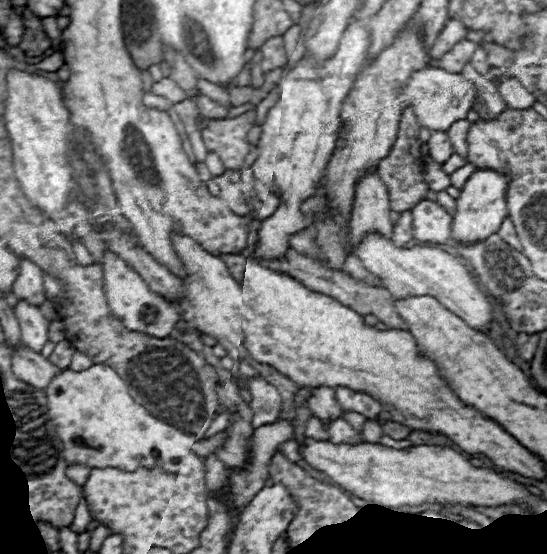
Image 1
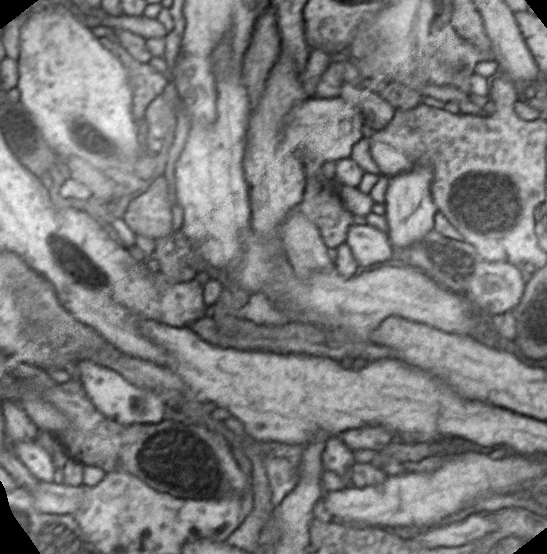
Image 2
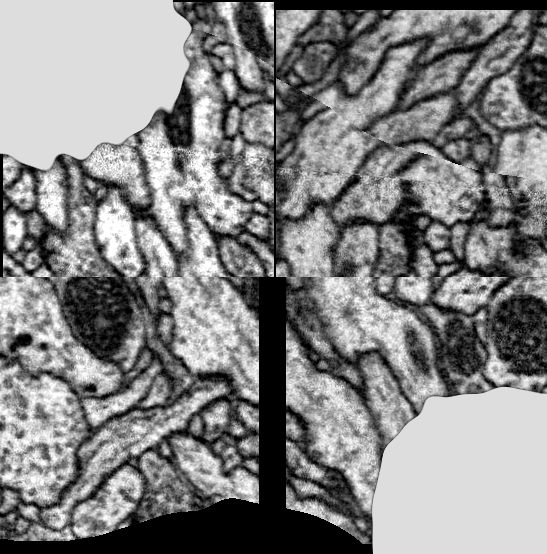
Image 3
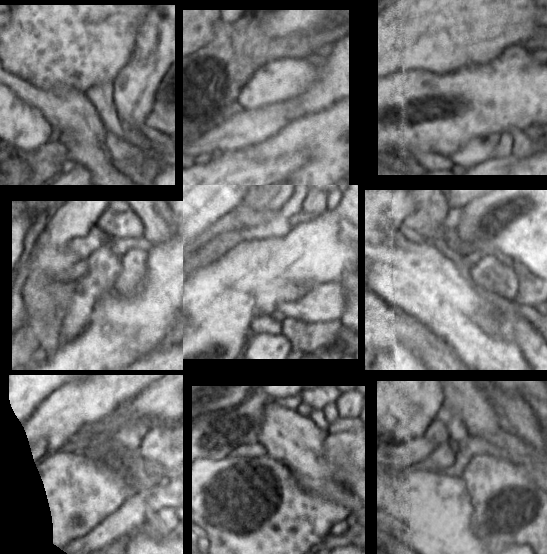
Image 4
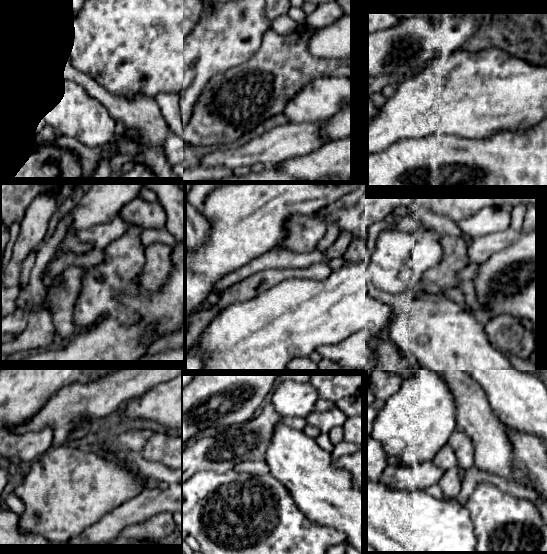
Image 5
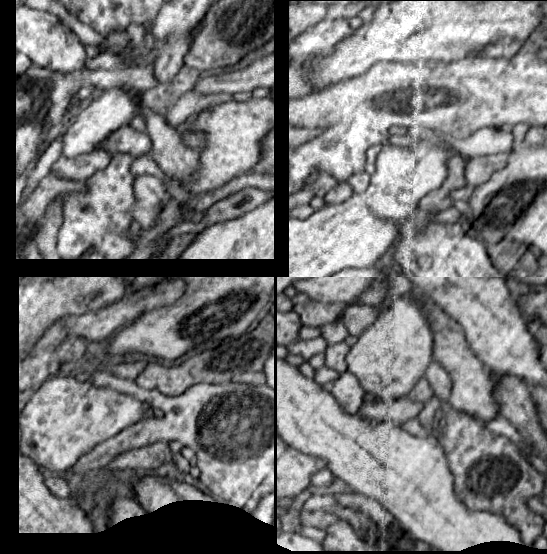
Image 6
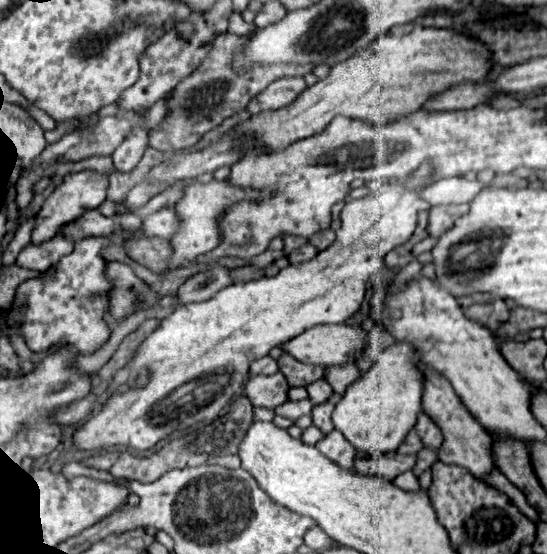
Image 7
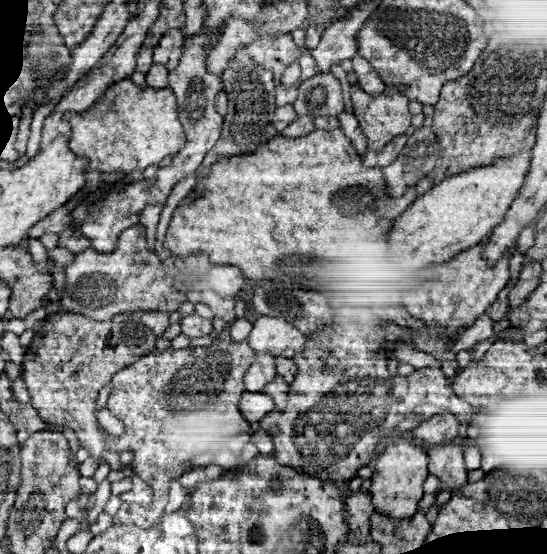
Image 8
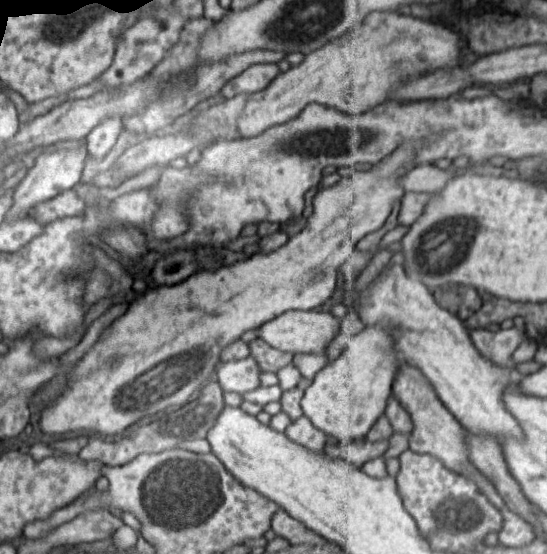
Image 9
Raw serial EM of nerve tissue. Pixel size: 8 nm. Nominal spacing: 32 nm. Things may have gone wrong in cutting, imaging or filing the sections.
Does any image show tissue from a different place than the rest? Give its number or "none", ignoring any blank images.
8

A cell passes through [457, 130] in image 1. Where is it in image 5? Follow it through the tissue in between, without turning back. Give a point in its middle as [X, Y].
[344, 448]

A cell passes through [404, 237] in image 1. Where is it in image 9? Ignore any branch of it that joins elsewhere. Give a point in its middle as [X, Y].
[240, 350]

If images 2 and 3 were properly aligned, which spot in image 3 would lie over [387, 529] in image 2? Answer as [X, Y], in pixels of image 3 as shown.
[205, 501]

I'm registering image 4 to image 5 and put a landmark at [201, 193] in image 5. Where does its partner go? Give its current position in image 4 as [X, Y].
[153, 176]

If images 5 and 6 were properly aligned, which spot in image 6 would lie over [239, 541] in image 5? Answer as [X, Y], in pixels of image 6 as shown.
[237, 452]

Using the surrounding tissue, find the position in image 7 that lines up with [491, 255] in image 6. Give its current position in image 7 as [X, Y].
[461, 305]

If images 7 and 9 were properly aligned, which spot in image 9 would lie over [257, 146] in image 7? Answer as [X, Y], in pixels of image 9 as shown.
[231, 131]

